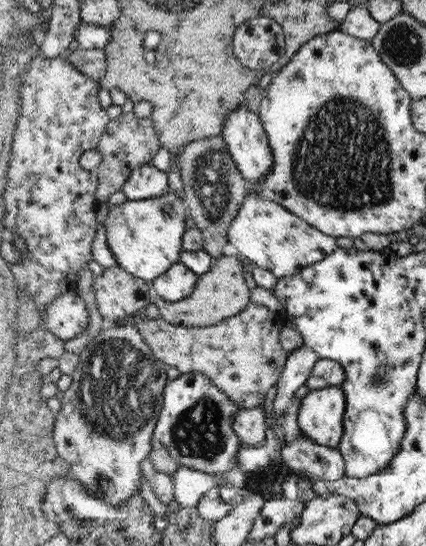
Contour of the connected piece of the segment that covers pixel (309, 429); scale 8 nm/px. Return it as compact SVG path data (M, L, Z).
M340 385L308 392L298 410L300 432L320 446L337 448L345 434L345 401Z

